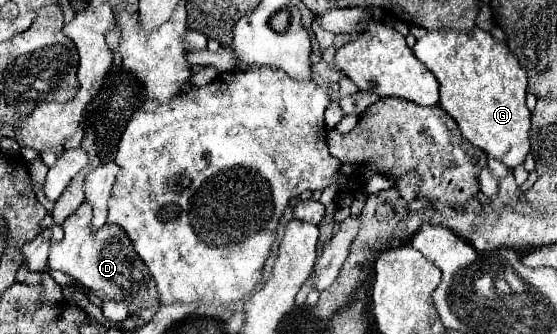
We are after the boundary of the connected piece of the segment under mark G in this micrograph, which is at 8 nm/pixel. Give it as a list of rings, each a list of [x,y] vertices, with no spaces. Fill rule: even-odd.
[[[473,28],[469,32],[455,30],[431,30],[423,38],[419,38],[413,46],[415,56],[435,74],[439,82],[439,106],[455,118],[461,136],[481,148],[487,156],[501,160],[509,168],[515,168],[525,162],[529,154],[529,128],[531,128],[531,112],[525,106],[525,90],[527,76],[519,66],[517,58],[505,48],[503,42],[495,42],[489,32],[481,28]]]

